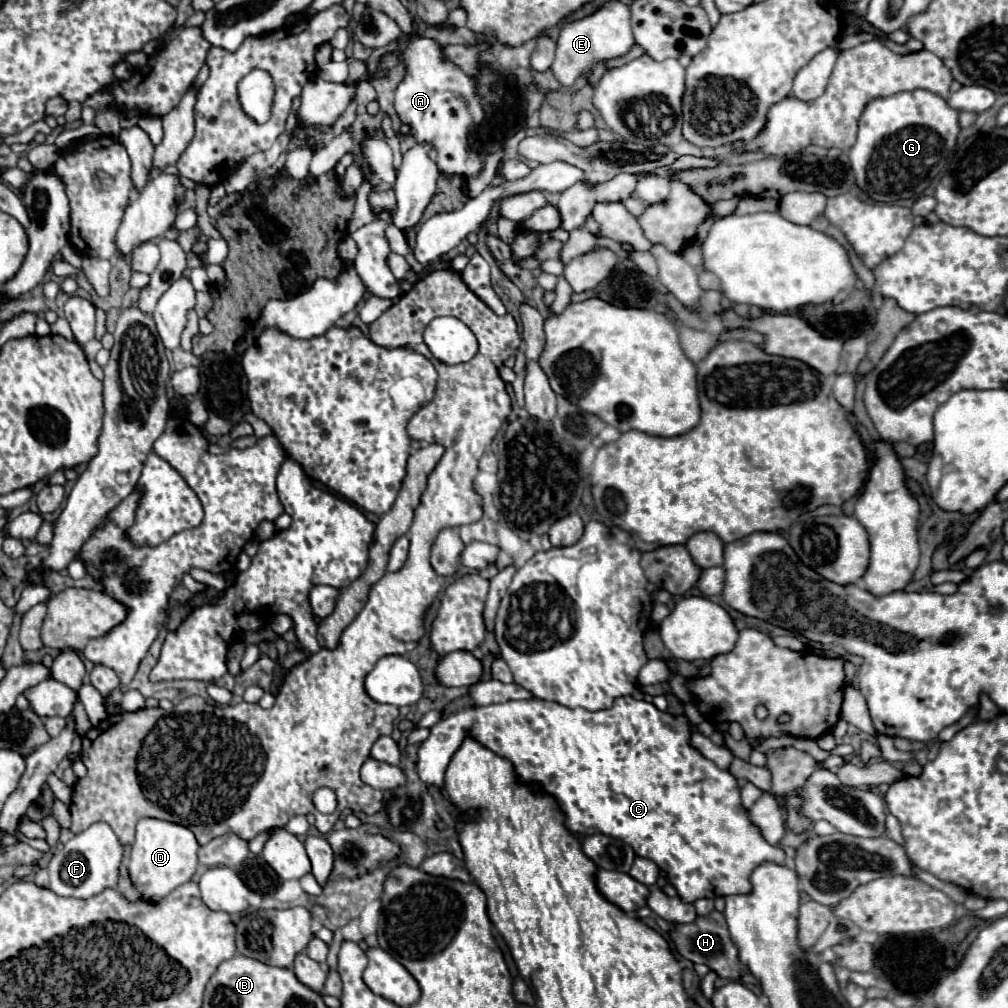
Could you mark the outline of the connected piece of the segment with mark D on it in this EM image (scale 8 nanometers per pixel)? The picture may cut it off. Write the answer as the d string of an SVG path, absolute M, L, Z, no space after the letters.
M141 819L137 823L137 837L131 845L129 859L129 879L139 891L141 899L157 903L175 887L187 883L197 869L197 849L199 843L195 835L187 831L187 827L161 819Z

